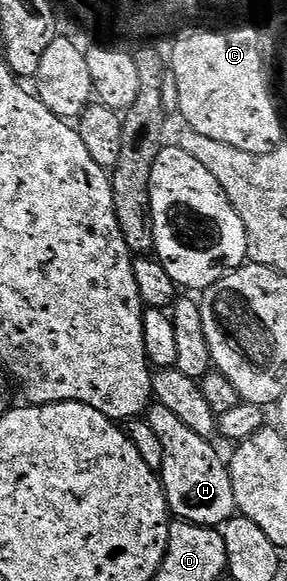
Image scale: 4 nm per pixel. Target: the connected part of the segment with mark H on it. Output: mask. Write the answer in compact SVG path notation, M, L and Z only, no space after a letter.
M154 402L147 412L149 427L161 446L159 478L165 488L165 501L169 510L182 523L194 523L200 527L220 529L237 511L235 489L231 489L231 477L226 460L212 446L210 440L199 437L187 429L183 421L162 403Z

